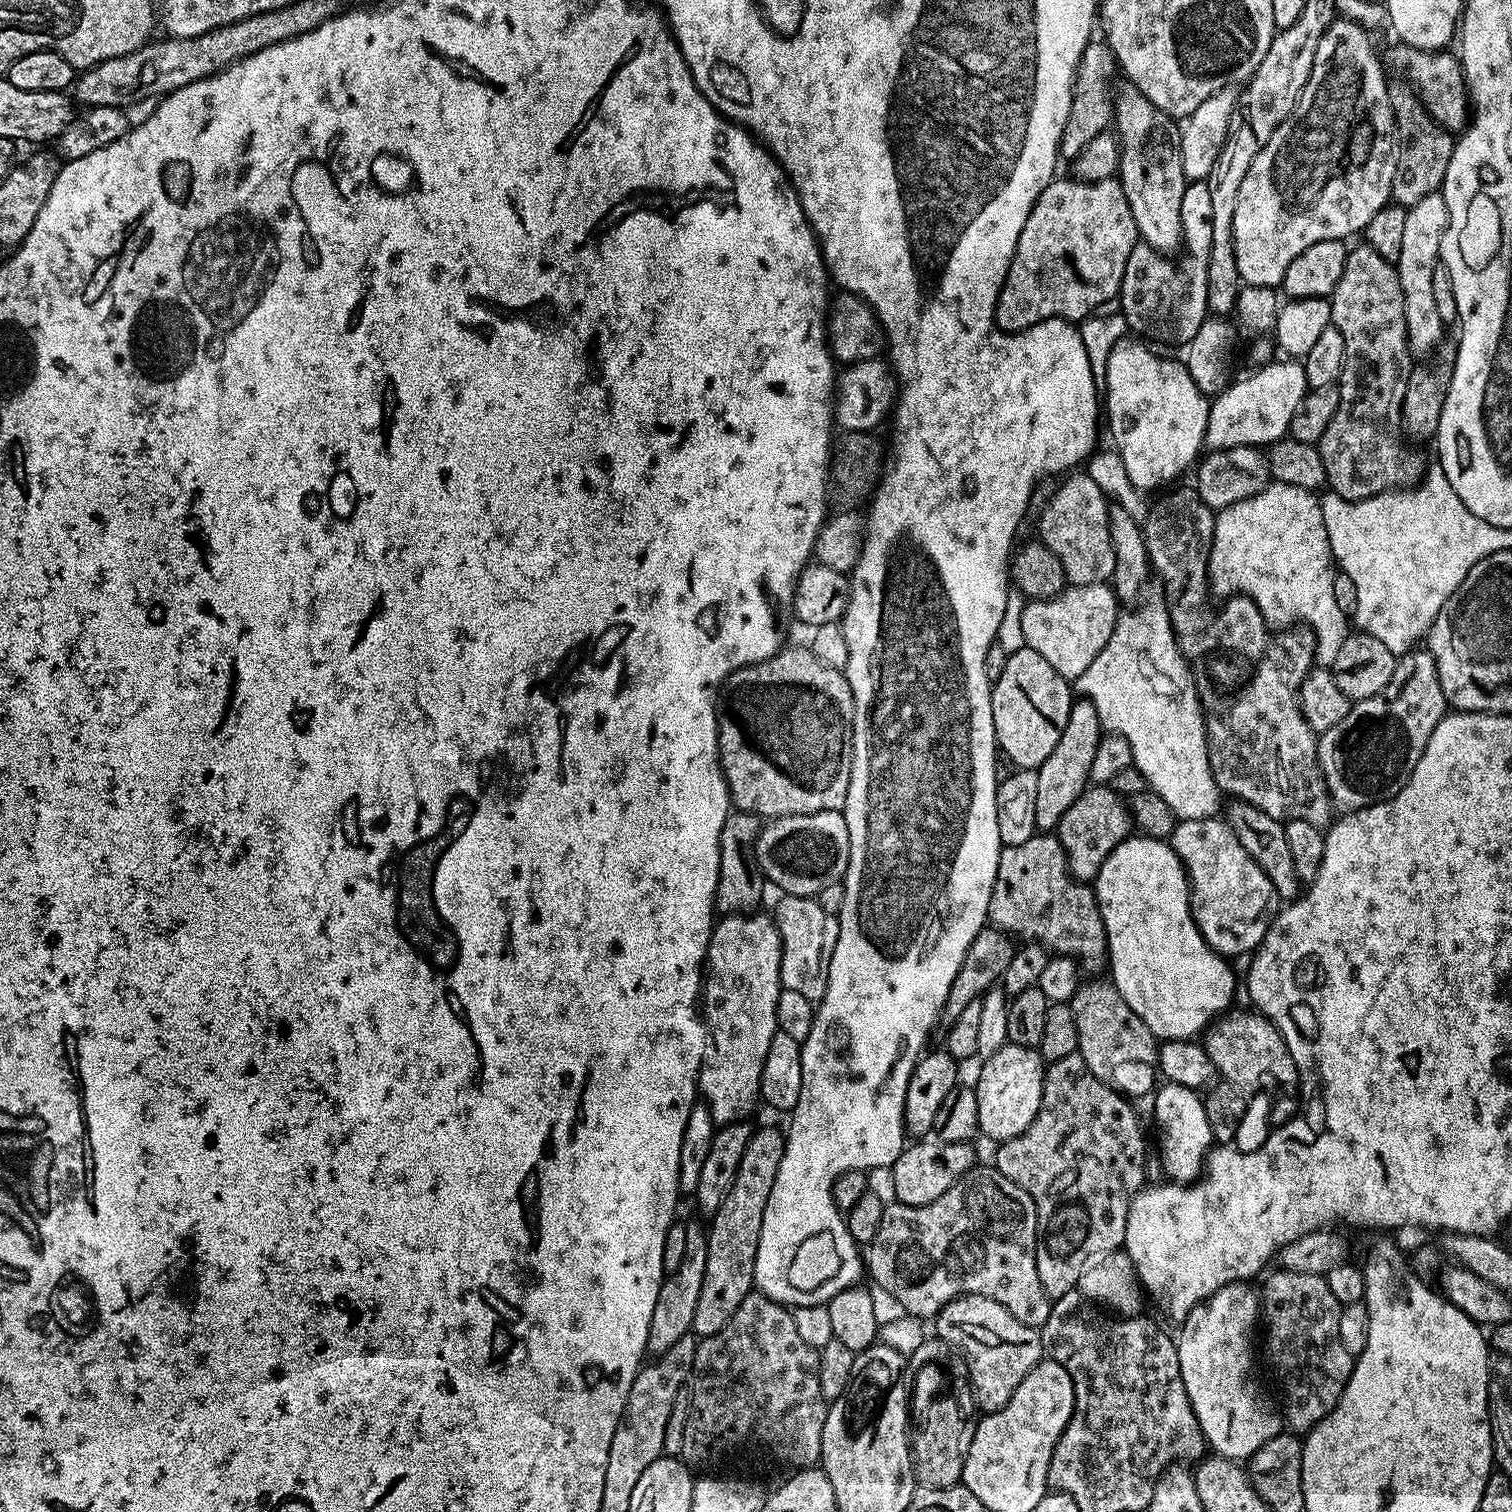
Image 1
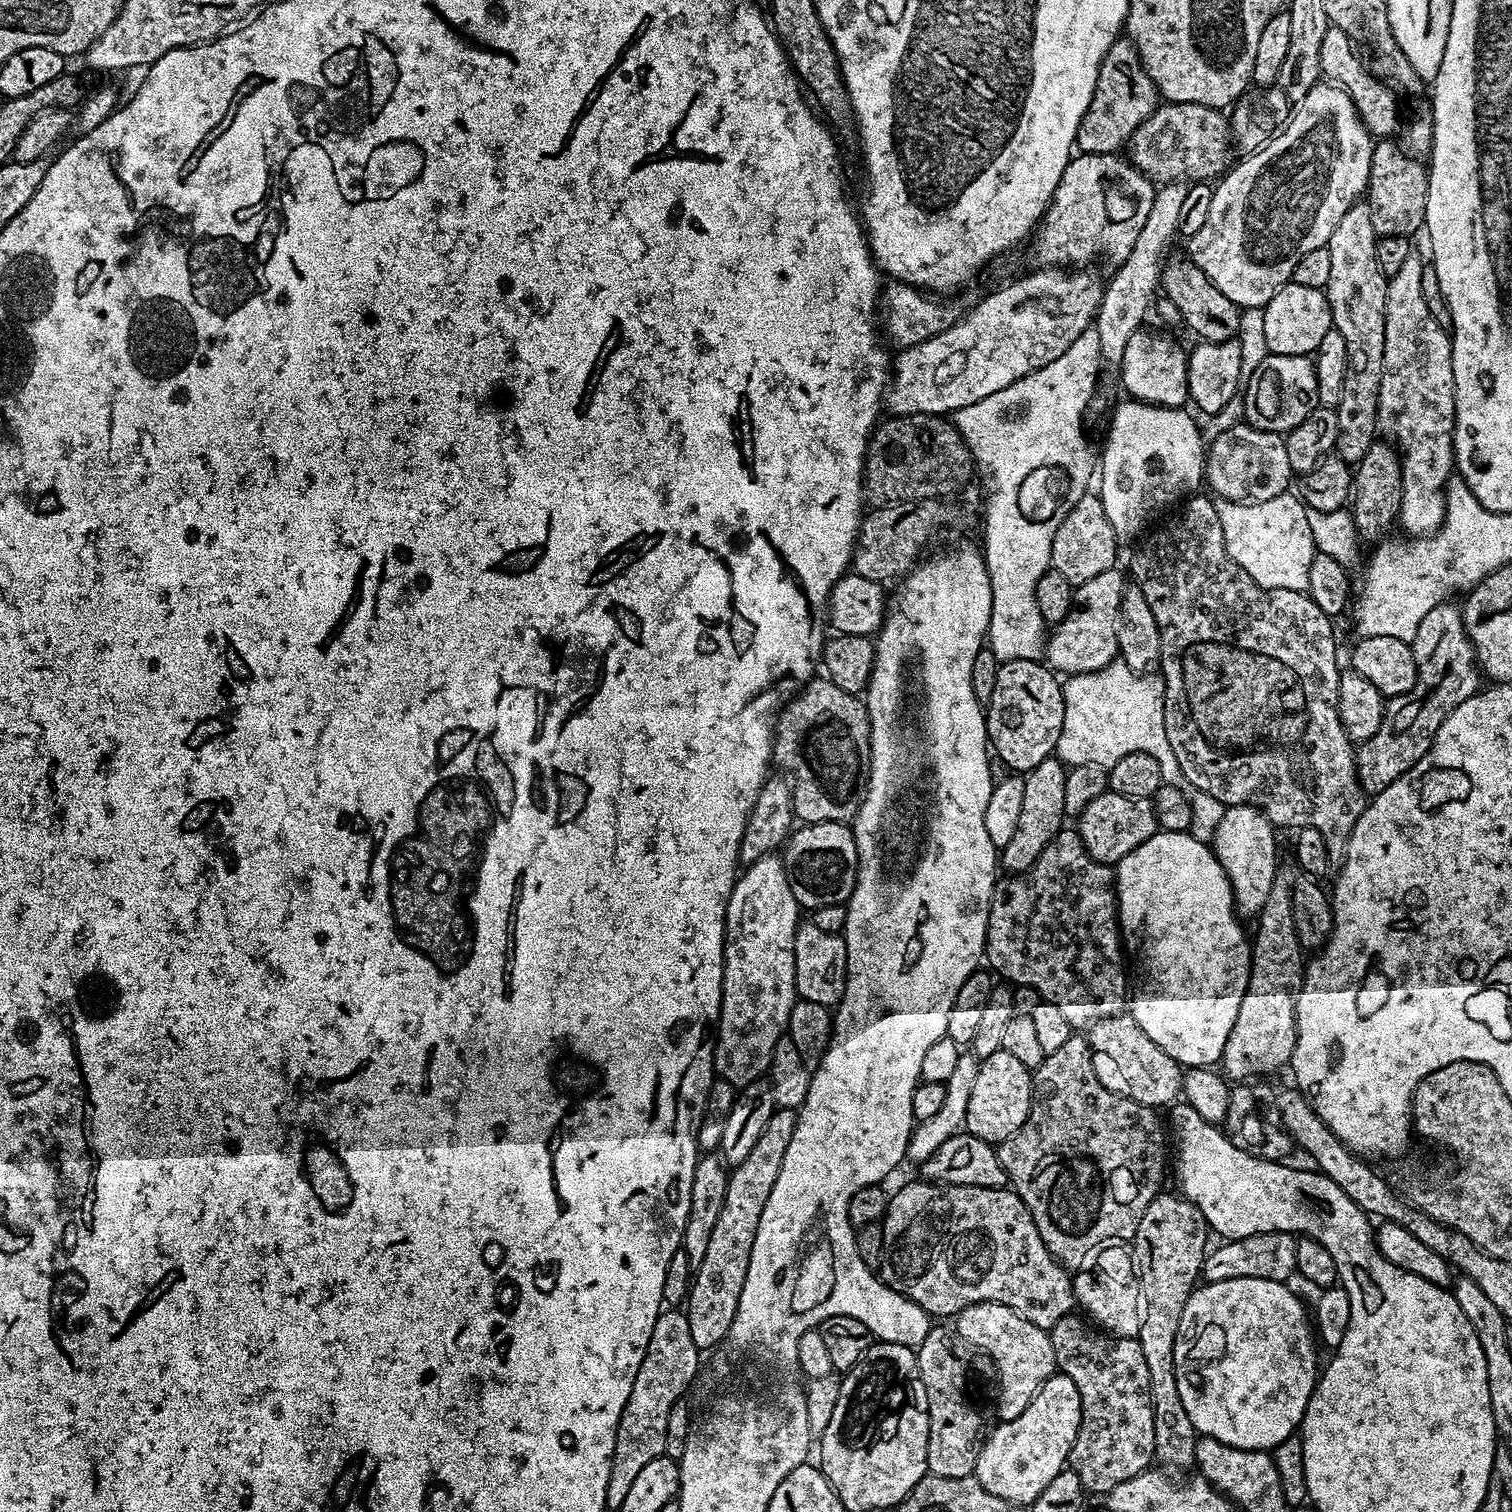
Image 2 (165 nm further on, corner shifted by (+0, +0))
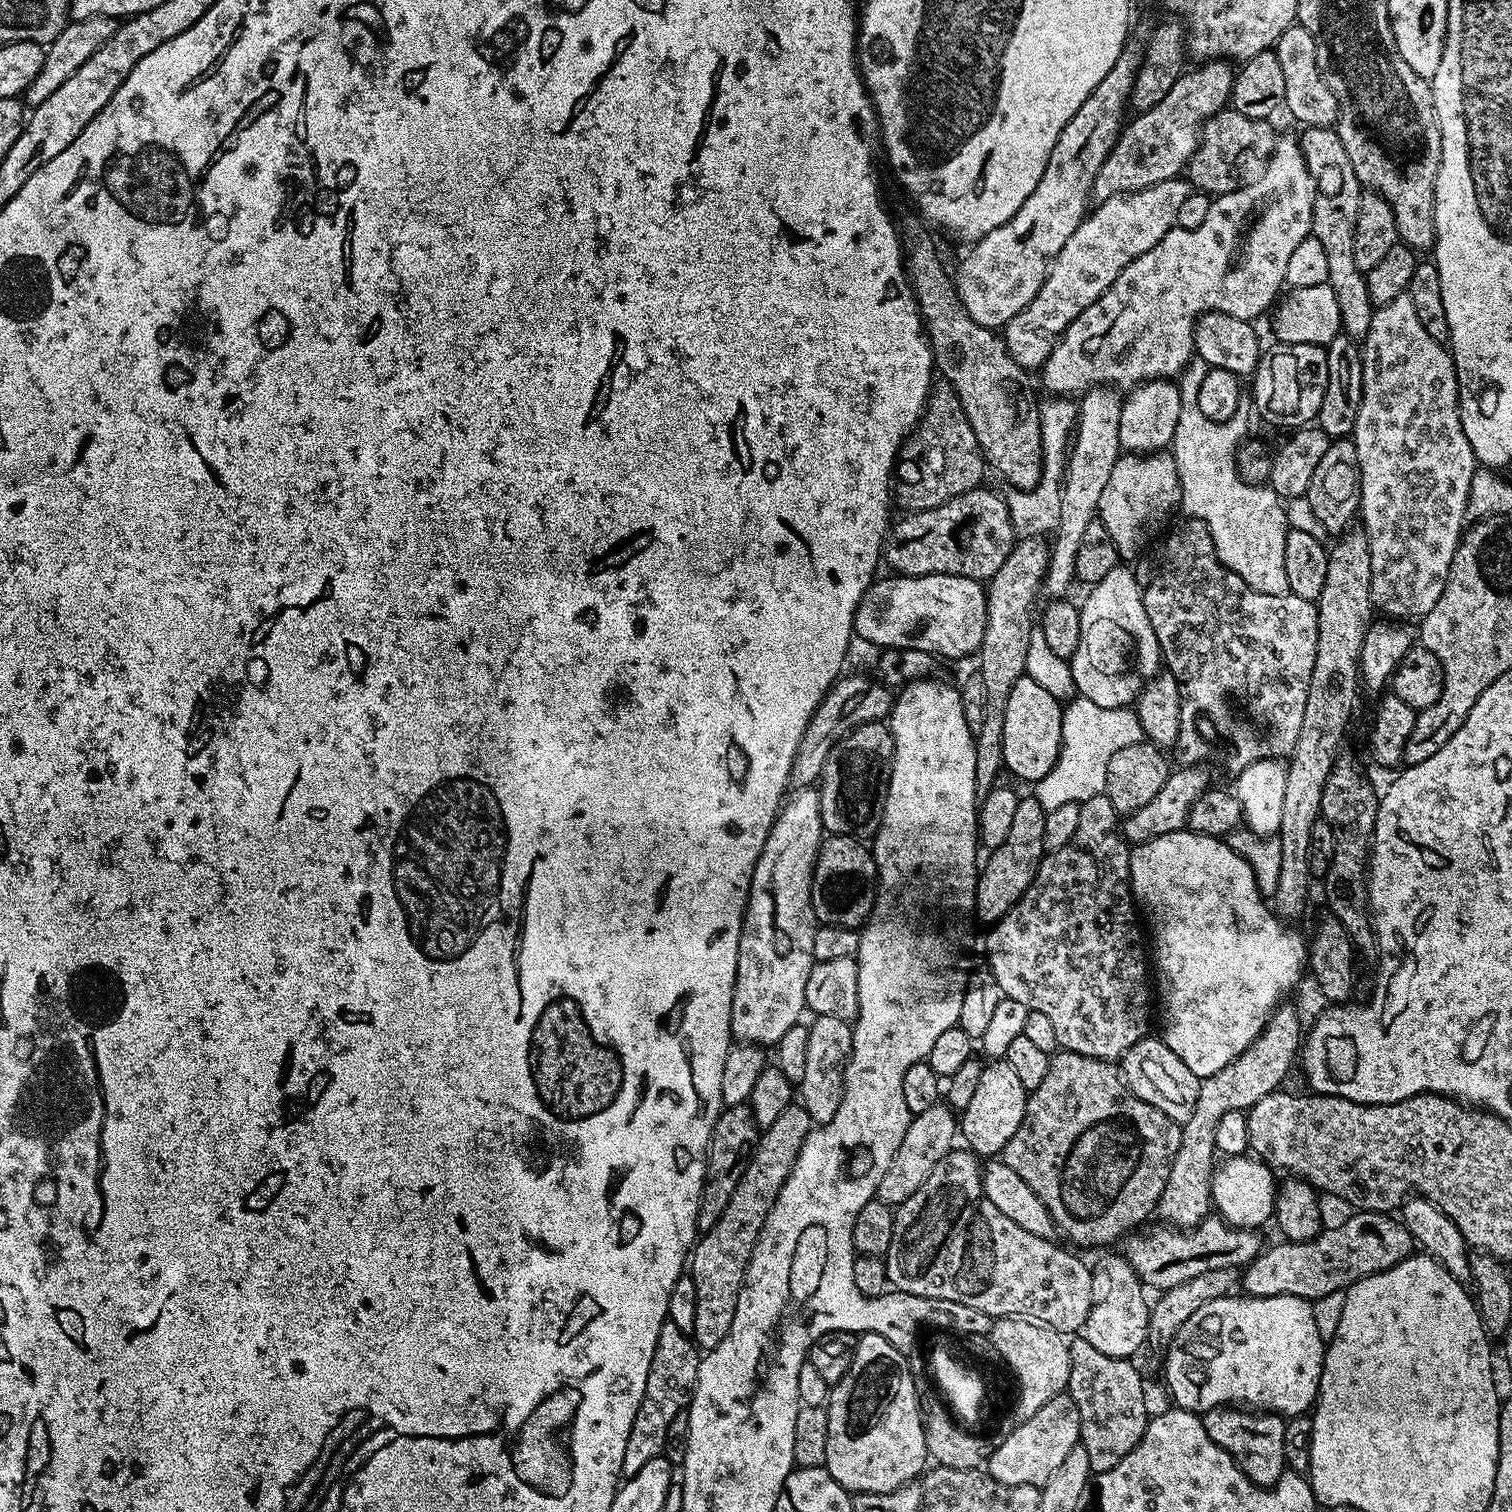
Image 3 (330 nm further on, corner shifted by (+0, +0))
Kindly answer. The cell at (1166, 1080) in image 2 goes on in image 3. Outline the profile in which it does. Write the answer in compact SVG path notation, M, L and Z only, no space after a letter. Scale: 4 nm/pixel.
M1145 1038L1130 1046L1130 1050L1126 1050L1119 1061L1119 1071L1128 1089L1142 1098L1142 1102L1150 1102L1150 1106L1162 1110L1162 1114L1182 1122L1194 1114L1194 1102L1198 1102L1201 1077L1195 1076L1190 1066L1186 1066L1186 1062L1182 1062L1182 1058L1178 1058L1178 1054L1174 1054L1174 1050L1170 1050L1163 1039L1152 1039Z

